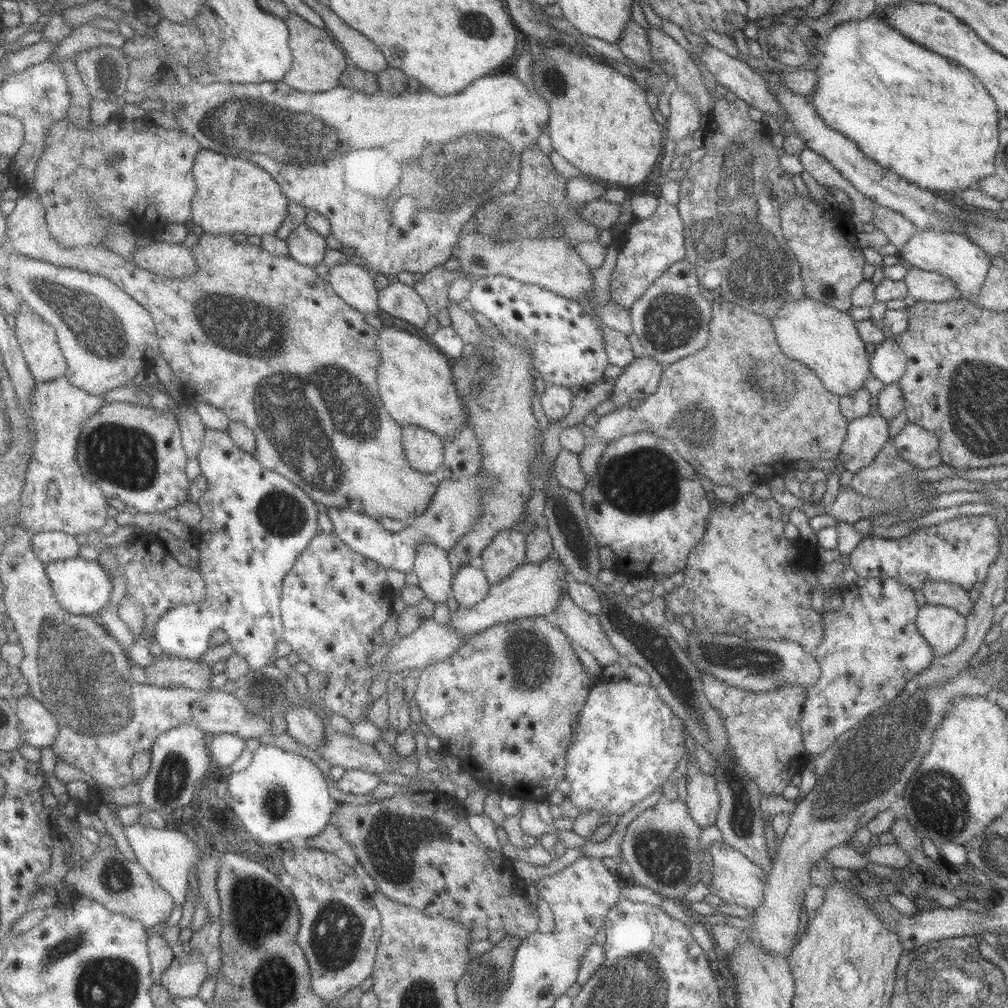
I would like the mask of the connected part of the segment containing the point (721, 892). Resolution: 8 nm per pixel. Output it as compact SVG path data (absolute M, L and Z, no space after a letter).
M724 840L710 843L710 854L713 860L712 882L706 884L710 893L720 897L724 904L748 907L755 911L764 902L764 892L768 885L768 875L757 864L754 864L745 854L733 849Z

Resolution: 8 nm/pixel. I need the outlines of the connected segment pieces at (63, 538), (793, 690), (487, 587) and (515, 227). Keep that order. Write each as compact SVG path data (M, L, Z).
M42 532L34 536L33 544L40 559L47 563L78 558L83 546L68 532Z
M702 671L700 676L704 694L712 708L718 710L720 718L724 720L724 728L728 732L728 754L736 758L736 762L748 772L748 776L756 782L762 795L782 795L786 786L791 784L792 777L800 774L809 760L809 754L804 746L804 736L800 724L802 707L806 704L804 687L778 687L772 691L750 691L740 687L732 687L710 674Z
M480 563L464 565L456 575L454 591L461 606L474 607L488 598L493 584Z
M538 144L524 150L522 181L516 194L505 195L502 204L490 204L480 216L474 216L477 232L488 233L496 241L514 241L522 238L563 238L576 246L583 241L599 240L600 229L580 218L582 206L576 206L568 199L569 179L556 170L550 155L544 154Z

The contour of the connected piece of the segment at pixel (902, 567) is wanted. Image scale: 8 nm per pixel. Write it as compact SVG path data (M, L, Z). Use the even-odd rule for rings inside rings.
M992 512L979 516L960 515L941 524L922 527L915 534L909 534L909 536L900 539L872 535L862 540L856 546L856 549L849 554L851 558L849 566L857 573L858 577L874 578L886 575L896 579L896 581L900 581L902 585L912 587L912 590L922 590L922 585L926 581L946 581L970 591L976 582L984 583L984 580L988 579L990 566L997 560L1002 536L998 520Z

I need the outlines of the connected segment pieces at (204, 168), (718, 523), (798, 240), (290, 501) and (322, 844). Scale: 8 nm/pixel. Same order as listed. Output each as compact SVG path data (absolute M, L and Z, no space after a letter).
M204 150L195 166L200 185L193 203L194 222L206 233L231 235L242 233L263 237L278 232L291 212L291 199L274 175L247 158L238 158Z
M753 493L750 495L740 494L734 504L719 501L718 503L711 503L712 511L708 514L708 525L706 525L704 537L700 540L697 546L688 555L688 564L685 568L684 583L680 586L676 586L672 592L669 592L664 600L666 600L666 610L670 610L673 614L692 614L695 622L695 626L700 628L708 628L710 632L714 634L728 634L743 639L760 639L769 638L772 640L786 639L797 642L807 653L814 654L816 647L820 646L820 643L824 641L824 622L822 622L822 614L817 612L812 607L812 592L814 587L806 581L805 576L802 574L802 570L812 570L817 572L822 568L818 556L815 552L812 552L810 545L802 540L789 540L784 534L785 523L782 521L782 506L774 499L761 499L756 497Z
M799 193L782 203L780 209L783 236L800 263L805 296L824 302L842 312L848 312L852 307L852 293L865 279L862 266L867 261L850 215L851 212L841 206L826 208L815 202L814 198L804 198Z
M208 429L204 440L204 449L199 457L203 475L208 481L208 488L199 500L203 513L202 521L197 528L202 534L202 570L204 577L208 581L208 598L204 602L204 608L187 608L185 605L177 609L170 610L166 616L163 616L157 626L158 644L163 648L165 653L174 657L182 657L185 659L201 661L210 649L212 636L216 630L226 630L231 636L231 642L236 646L237 654L244 657L250 664L251 668L263 669L264 666L274 665L279 656L279 644L285 641L286 627L283 619L283 592L285 589L285 580L288 574L292 572L294 566L303 556L305 551L312 545L312 542L319 536L322 531L320 522L320 510L318 510L318 501L304 487L294 483L290 478L282 474L276 473L274 470L268 469L256 456L255 453L242 449L235 442L229 431Z
M331 824L326 831L317 837L308 840L308 845L312 848L316 847L320 850L326 850L340 856L350 866L355 867L361 862L360 854L356 852L356 848L344 838L342 830L337 825Z

